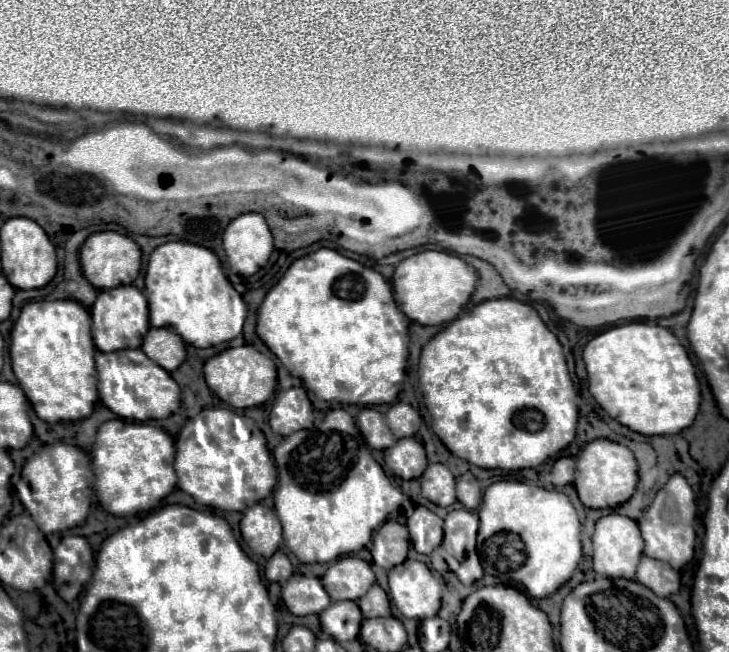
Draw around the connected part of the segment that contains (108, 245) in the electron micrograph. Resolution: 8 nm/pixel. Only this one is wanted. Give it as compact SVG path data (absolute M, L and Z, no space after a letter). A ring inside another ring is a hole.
M96 232L90 234L80 250L82 272L94 288L116 288L120 284L132 284L140 272L140 248L134 240L118 232Z

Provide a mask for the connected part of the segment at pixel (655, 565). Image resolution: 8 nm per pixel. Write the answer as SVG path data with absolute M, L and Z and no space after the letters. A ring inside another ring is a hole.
M644 556L638 564L636 580L650 588L656 596L666 596L670 598L680 590L680 574L672 570L666 562L662 560L650 560Z

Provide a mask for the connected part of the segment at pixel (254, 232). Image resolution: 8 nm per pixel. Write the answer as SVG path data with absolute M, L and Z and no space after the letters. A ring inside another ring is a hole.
M248 212L234 218L224 230L224 250L232 272L240 276L256 274L274 250L273 237L264 216Z

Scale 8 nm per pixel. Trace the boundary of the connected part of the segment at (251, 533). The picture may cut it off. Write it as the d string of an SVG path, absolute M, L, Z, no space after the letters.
M254 504L244 512L240 532L250 550L264 558L270 558L282 540L282 526L276 512L262 504Z

